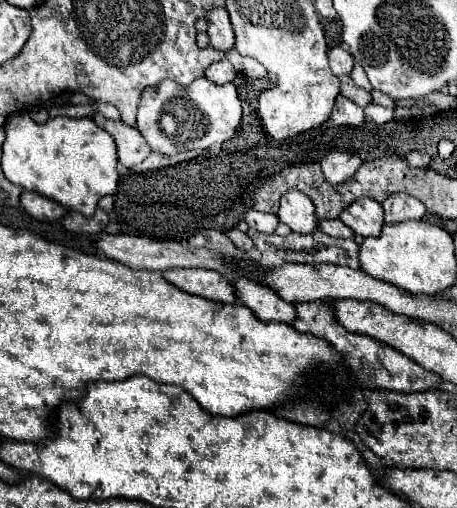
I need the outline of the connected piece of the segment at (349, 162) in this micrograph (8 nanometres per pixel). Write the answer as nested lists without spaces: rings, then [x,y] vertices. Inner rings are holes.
[[[328,152],[320,162],[324,178],[330,184],[346,182],[350,176],[354,176],[354,172],[360,168],[360,164],[362,164],[362,160],[358,156],[350,156],[348,152]]]

